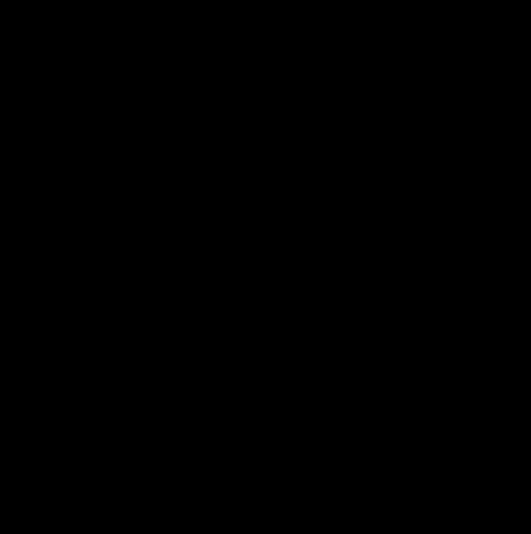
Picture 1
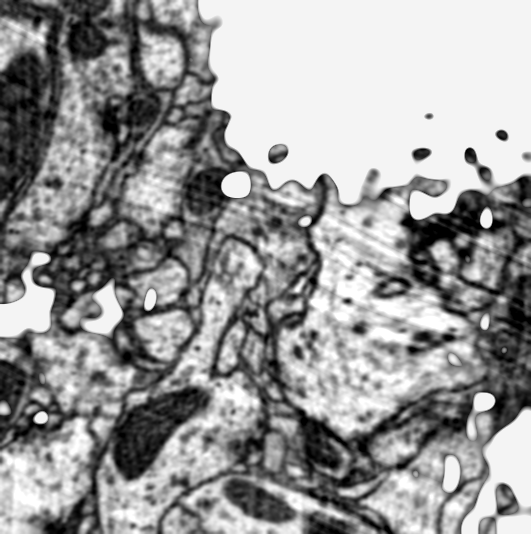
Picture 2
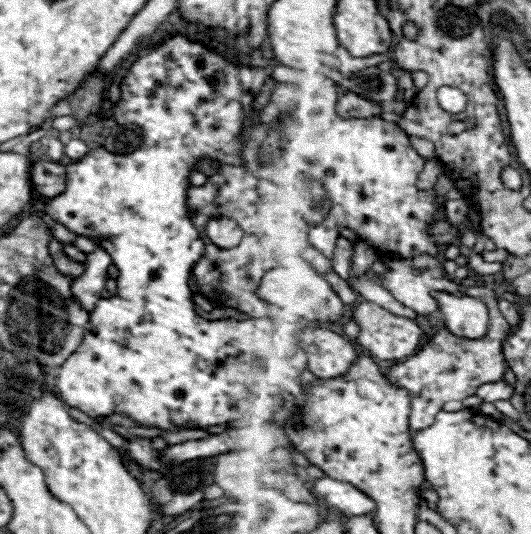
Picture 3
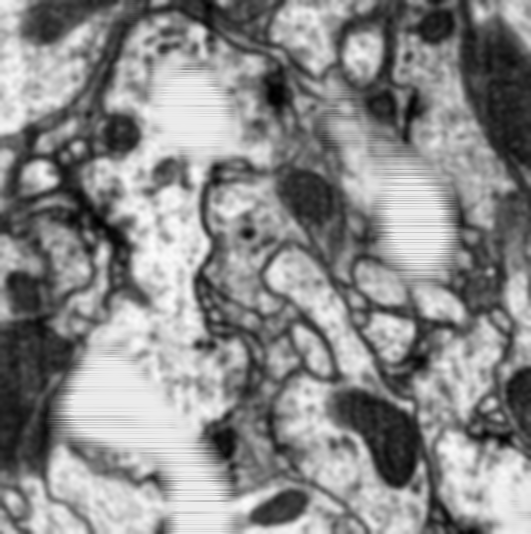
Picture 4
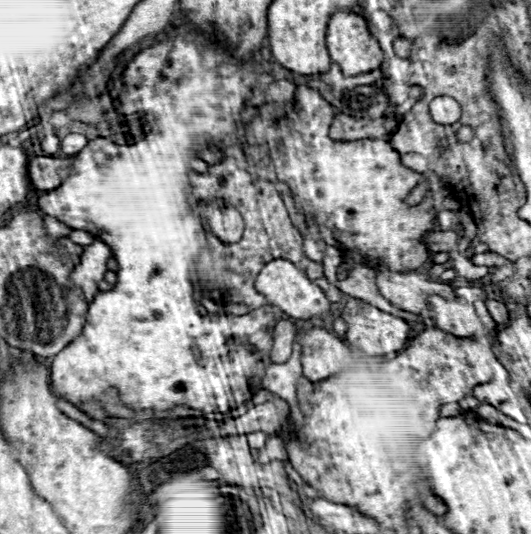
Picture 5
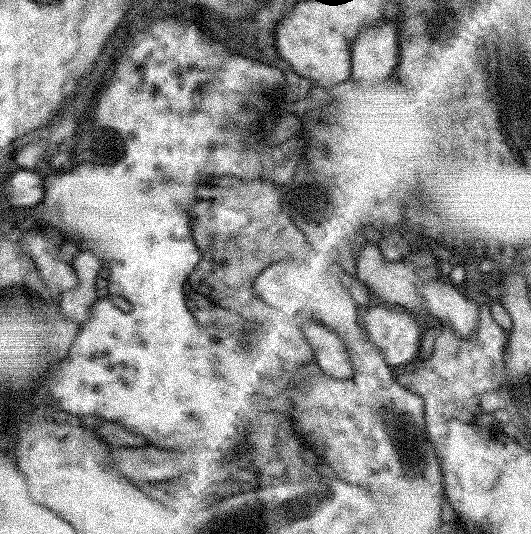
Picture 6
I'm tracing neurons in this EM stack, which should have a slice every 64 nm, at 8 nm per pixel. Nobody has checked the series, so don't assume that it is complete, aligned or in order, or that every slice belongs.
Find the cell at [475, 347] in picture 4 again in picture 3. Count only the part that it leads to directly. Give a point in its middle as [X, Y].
[450, 368]

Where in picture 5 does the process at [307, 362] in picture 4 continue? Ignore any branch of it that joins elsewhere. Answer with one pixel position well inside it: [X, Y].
[321, 356]

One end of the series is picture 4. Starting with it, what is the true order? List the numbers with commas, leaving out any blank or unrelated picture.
4, 2, 6, 3, 5

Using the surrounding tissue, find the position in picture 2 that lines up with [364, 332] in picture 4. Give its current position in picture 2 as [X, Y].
[190, 329]

